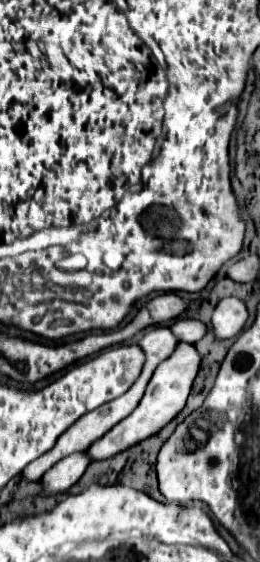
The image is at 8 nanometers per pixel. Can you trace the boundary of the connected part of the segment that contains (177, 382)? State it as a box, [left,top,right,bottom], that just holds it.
[88,342,202,460]

